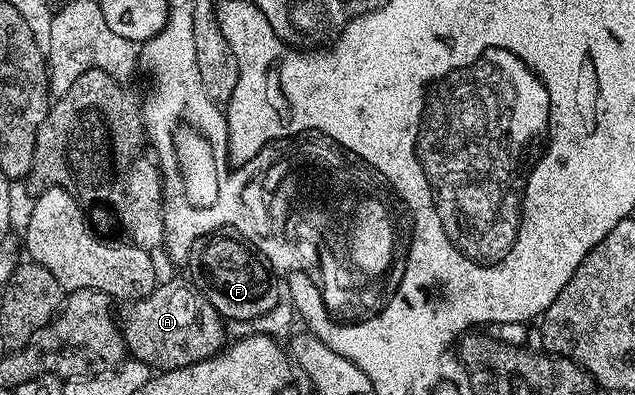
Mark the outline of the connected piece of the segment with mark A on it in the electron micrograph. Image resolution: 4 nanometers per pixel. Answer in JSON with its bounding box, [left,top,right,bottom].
[120,279,228,373]

